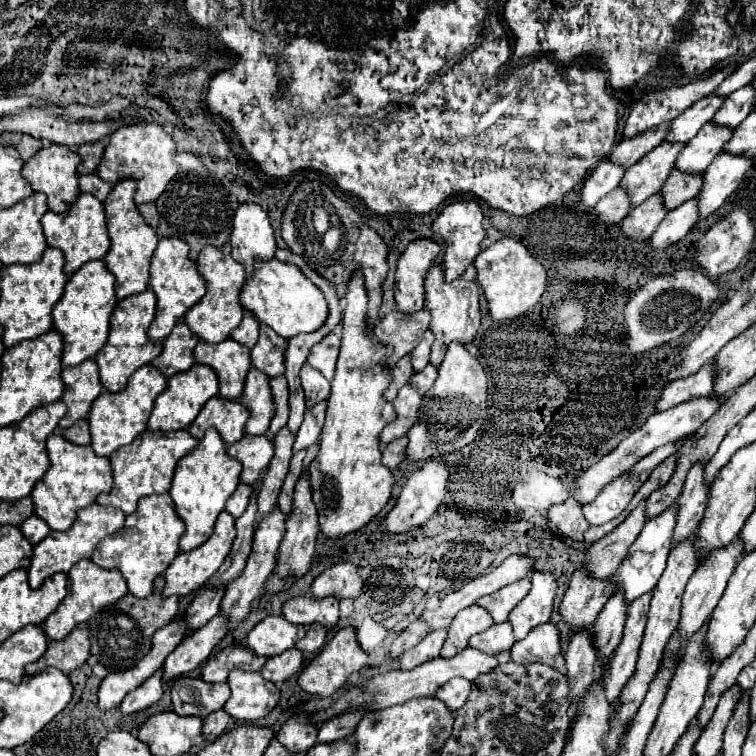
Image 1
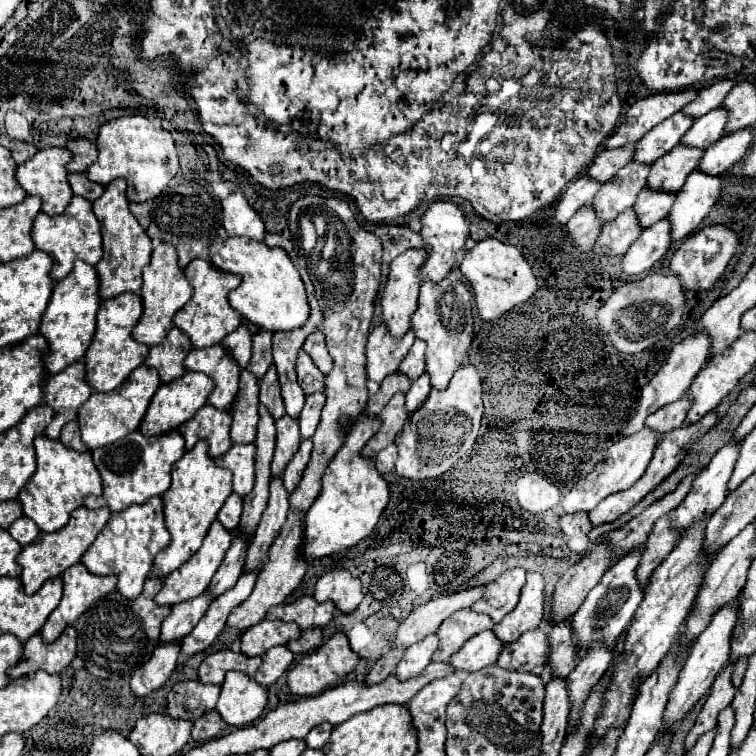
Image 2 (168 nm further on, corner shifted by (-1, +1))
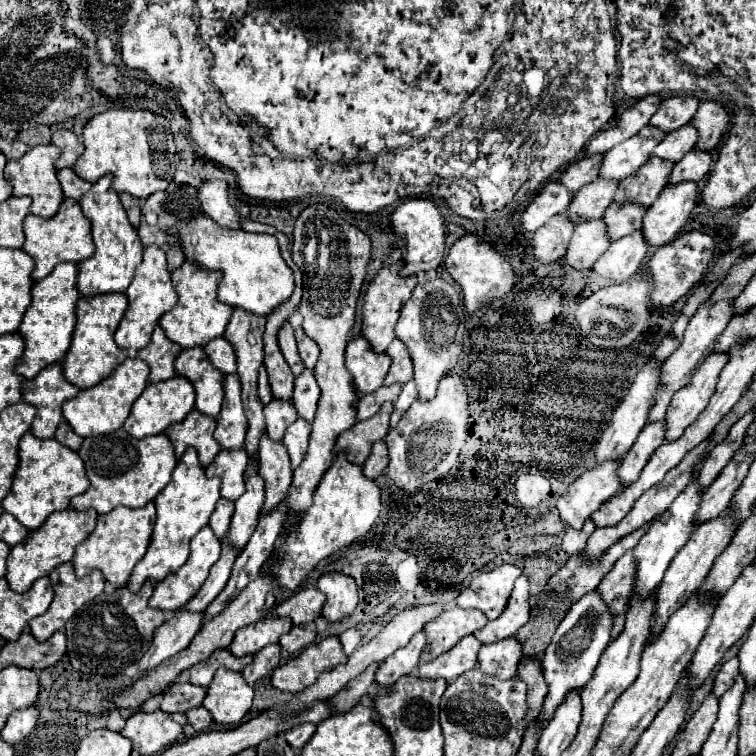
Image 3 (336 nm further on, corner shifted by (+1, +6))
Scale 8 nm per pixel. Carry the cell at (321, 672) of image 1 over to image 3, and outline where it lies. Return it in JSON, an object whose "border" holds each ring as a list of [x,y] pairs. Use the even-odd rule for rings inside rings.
{"border":[[[328,636],[322,642],[304,648],[286,664],[278,666],[272,672],[272,686],[284,692],[298,694],[304,688],[312,686],[322,672],[338,664],[346,664],[346,654],[342,652],[340,640],[336,636]]]}

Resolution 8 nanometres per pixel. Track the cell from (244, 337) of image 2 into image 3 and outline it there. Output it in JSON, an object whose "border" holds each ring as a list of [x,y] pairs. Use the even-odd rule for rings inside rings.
{"border":[[[216,338],[208,346],[204,346],[204,352],[210,360],[210,364],[220,370],[222,374],[234,374],[236,372],[236,356],[234,348],[226,338]]]}

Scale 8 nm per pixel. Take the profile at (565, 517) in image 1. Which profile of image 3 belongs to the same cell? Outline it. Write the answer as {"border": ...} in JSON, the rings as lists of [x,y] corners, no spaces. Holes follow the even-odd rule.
{"border":[[[586,520],[584,528],[582,530],[574,530],[574,528],[566,528],[566,534],[564,534],[564,540],[562,540],[562,548],[568,556],[578,556],[584,548],[586,548],[586,540],[588,536],[596,530],[594,522],[592,520]]]}

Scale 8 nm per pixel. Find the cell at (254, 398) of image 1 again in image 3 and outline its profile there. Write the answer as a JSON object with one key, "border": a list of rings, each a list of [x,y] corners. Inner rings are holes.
{"border":[[[228,374],[224,380],[224,402],[216,422],[214,438],[224,450],[238,450],[244,446],[248,424],[240,402],[240,380],[236,374]]]}

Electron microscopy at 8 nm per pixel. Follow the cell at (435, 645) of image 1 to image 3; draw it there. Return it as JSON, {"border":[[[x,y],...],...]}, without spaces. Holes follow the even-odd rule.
{"border":[[[418,632],[416,636],[412,636],[412,640],[396,650],[392,656],[388,656],[376,670],[374,680],[382,686],[392,686],[400,676],[408,676],[416,670],[418,662],[420,662],[420,652],[426,644],[426,636],[424,632]]]}

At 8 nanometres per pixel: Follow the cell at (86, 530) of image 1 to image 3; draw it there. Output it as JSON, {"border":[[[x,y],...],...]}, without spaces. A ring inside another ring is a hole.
{"border":[[[66,508],[62,512],[54,512],[48,516],[48,520],[38,528],[32,530],[26,540],[22,540],[20,544],[10,548],[8,554],[8,572],[6,572],[6,582],[14,592],[26,592],[34,580],[48,576],[56,566],[70,562],[74,556],[74,548],[76,544],[80,544],[96,526],[96,510],[88,508],[88,510],[72,510]]]}

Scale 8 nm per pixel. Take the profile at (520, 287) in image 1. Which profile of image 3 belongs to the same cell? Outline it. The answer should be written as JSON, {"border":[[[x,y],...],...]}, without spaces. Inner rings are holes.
{"border":[[[464,234],[462,238],[458,238],[458,242],[446,254],[444,266],[446,266],[448,274],[460,284],[462,302],[468,312],[476,312],[476,310],[484,308],[484,304],[492,302],[494,298],[508,296],[514,290],[516,276],[514,276],[514,270],[508,264],[508,260],[502,254],[498,254],[488,242],[484,242],[482,238],[478,238],[474,234]]]}

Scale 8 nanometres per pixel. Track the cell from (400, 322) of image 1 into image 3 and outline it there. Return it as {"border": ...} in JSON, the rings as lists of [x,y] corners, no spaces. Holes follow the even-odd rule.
{"border":[[[362,336],[352,338],[346,346],[346,370],[352,374],[358,396],[376,392],[384,384],[384,376],[390,364],[390,358],[386,354],[372,352]]]}

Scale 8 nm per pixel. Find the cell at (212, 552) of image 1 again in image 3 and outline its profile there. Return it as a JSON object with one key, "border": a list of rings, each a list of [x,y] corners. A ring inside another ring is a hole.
{"border":[[[206,526],[204,530],[200,530],[200,532],[190,540],[190,556],[188,556],[186,564],[184,564],[180,570],[176,570],[176,572],[172,572],[170,576],[166,576],[162,582],[156,584],[154,594],[152,594],[152,598],[150,598],[148,604],[150,604],[152,608],[156,608],[156,610],[162,610],[162,612],[176,612],[176,610],[180,610],[180,608],[200,590],[200,586],[202,586],[204,580],[208,578],[208,572],[210,572],[212,564],[218,560],[218,556],[220,556],[220,540],[218,540],[218,538],[212,534],[212,530]]]}

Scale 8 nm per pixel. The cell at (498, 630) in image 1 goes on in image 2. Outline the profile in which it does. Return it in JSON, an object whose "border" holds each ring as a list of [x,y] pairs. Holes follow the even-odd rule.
{"border":[[[482,631],[470,637],[470,641],[466,641],[466,645],[462,645],[454,657],[450,657],[450,663],[460,671],[478,671],[490,667],[498,661],[502,645],[504,643],[494,637],[494,631]]]}

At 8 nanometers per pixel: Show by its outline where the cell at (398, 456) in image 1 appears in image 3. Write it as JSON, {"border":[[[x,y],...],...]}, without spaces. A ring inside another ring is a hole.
{"border":[[[376,440],[372,444],[372,452],[370,452],[368,460],[362,466],[362,472],[364,472],[366,478],[376,480],[386,470],[386,464],[388,464],[388,448],[386,448],[386,442],[384,440]]]}

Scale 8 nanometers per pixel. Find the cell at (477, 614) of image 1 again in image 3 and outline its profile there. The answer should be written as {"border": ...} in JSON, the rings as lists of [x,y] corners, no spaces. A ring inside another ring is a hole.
{"border":[[[450,608],[444,610],[440,616],[432,618],[424,626],[426,646],[422,652],[422,662],[430,662],[440,654],[454,648],[464,636],[474,634],[476,630],[484,628],[488,618],[480,610],[464,610],[464,608]]]}

